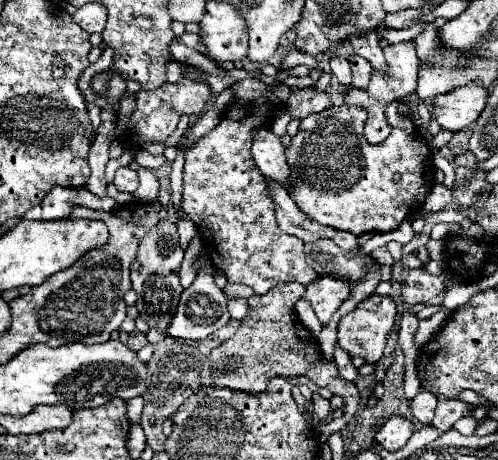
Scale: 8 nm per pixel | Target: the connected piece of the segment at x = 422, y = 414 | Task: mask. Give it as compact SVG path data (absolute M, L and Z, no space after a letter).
M419 391L419 395L409 403L415 419L421 425L431 425L431 419L433 419L433 413L435 413L435 405L437 405L437 399L433 399L433 395L427 393L427 391Z

